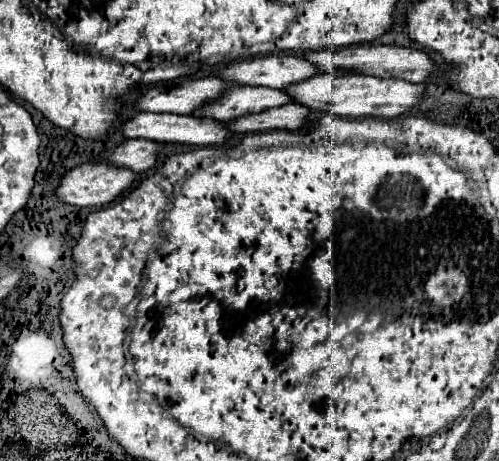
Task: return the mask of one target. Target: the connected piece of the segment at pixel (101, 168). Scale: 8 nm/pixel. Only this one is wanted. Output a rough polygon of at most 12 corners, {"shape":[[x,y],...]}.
{"shape":[[85,163],[61,177],[65,205],[107,205],[137,173]]}

